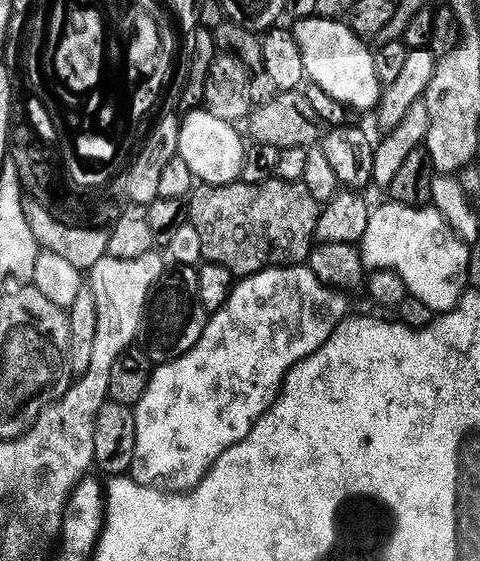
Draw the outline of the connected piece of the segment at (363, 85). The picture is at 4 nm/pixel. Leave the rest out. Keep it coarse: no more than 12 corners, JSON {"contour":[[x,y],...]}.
{"contour":[[346,22],[294,24],[310,82],[344,107],[381,102],[375,59]]}

